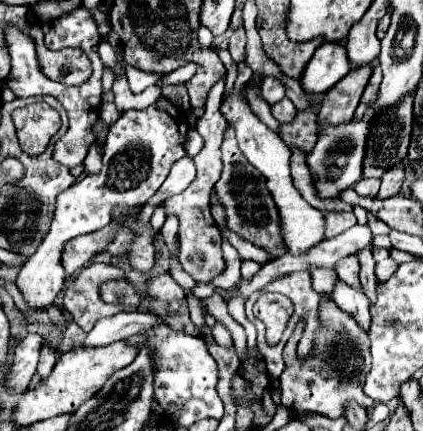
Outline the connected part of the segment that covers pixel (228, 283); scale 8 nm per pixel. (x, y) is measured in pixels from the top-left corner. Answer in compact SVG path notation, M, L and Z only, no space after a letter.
M226 240L222 242L222 251L226 261L226 269L224 269L224 273L218 275L212 283L214 283L216 287L220 287L220 289L234 291L234 289L238 287L238 283L240 283L240 263L242 263L242 261L240 261L238 252L232 248L232 245Z

